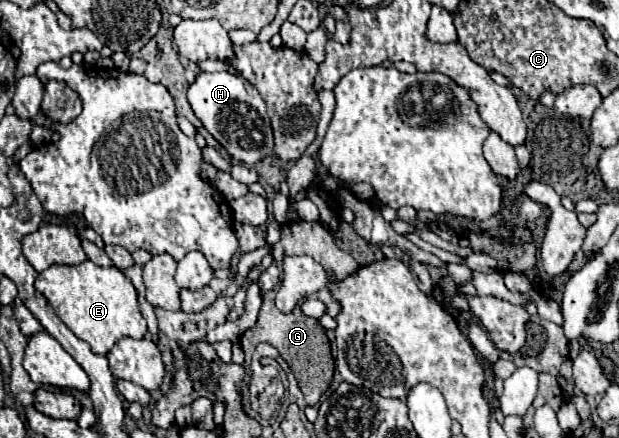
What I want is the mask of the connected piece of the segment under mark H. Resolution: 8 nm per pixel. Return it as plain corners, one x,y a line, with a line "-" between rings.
201,72
189,86
187,100
195,116
235,160
243,164
255,164
273,152
273,132
265,100
243,76
231,72

